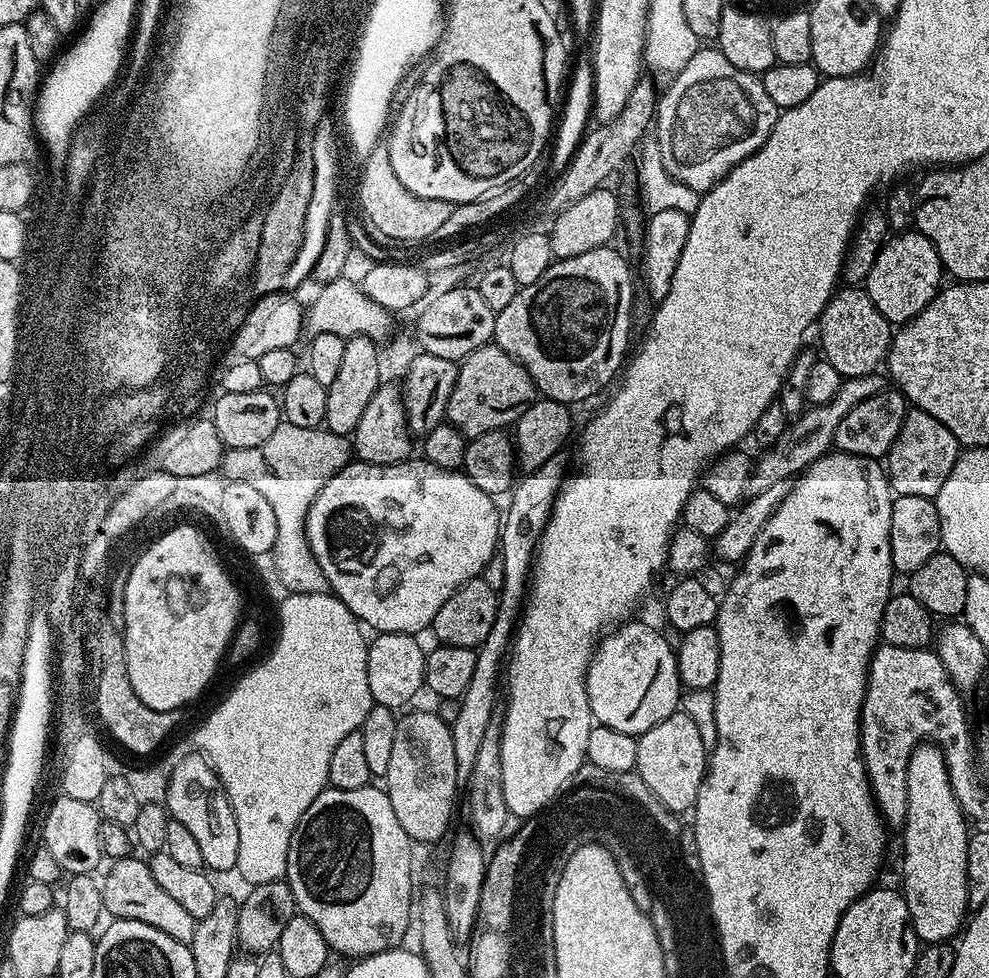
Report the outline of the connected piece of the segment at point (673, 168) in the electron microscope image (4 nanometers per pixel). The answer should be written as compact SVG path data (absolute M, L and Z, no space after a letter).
M704 46L701 47L695 54L694 58L690 58L690 62L686 62L684 68L679 69L675 73L676 76L672 80L672 85L668 89L663 89L662 95L659 97L656 114L654 117L655 127L660 127L660 164L659 167L665 174L671 176L679 184L685 184L690 190L706 194L720 180L723 180L724 175L736 164L743 162L746 157L753 156L763 144L770 138L770 134L774 130L776 120L780 117L781 109L777 108L774 102L770 102L770 94L766 94L764 89L763 79L757 73L747 72L746 70L738 70L720 53L719 47Z

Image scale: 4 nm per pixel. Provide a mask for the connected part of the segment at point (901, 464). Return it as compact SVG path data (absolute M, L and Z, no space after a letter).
M909 407L904 414L904 421L898 430L898 438L890 446L886 457L886 471L888 474L888 484L892 487L896 496L926 496L934 498L938 490L942 490L942 482L950 478L950 470L954 470L954 462L960 457L962 445L956 441L954 434L938 422L930 414L926 414L921 408Z

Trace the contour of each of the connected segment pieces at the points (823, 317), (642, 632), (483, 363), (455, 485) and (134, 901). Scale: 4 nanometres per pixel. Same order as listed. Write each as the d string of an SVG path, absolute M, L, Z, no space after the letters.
M844 288L833 292L828 304L820 314L818 329L820 328L820 348L823 359L838 370L841 378L849 376L865 376L885 363L888 347L892 345L894 335L893 325L874 306L868 293L856 288Z
M621 623L613 636L605 635L599 641L588 662L584 685L596 724L605 724L610 730L622 730L622 734L638 738L650 726L658 726L662 718L670 718L670 714L677 712L681 707L682 685L676 653L667 638L648 624L628 623Z
M489 342L478 350L474 350L464 360L459 361L458 365L457 380L454 382L453 392L449 396L446 420L466 438L504 430L515 425L523 412L538 398L536 384L530 378L528 371L513 356L502 351L495 342Z
M423 458L389 465L349 462L322 486L310 506L306 525L308 545L328 579L331 595L339 598L361 625L372 627L376 634L420 634L423 628L431 629L434 614L442 610L442 602L466 581L477 579L493 560L502 527L496 503L487 492L478 490L463 471L439 468Z
M125 858L115 861L111 865L112 869L102 876L105 913L118 920L146 922L146 926L154 926L154 930L162 930L162 934L170 934L174 942L191 945L197 920L174 898L170 898L170 894L166 894L166 890L158 886L158 882L154 882L154 874L150 874L147 859L132 859Z

